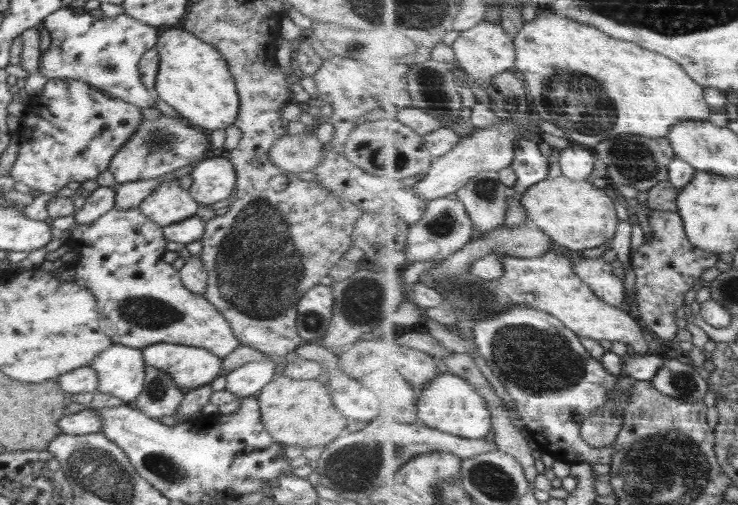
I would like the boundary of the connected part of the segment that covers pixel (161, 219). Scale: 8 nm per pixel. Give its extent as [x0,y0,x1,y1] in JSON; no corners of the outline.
[138,178,199,227]

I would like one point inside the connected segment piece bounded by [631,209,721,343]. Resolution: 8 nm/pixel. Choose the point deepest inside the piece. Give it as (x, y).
(668, 265)

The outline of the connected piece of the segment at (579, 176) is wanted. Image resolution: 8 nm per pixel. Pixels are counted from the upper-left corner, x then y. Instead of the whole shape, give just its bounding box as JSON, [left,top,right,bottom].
[561,146,597,181]

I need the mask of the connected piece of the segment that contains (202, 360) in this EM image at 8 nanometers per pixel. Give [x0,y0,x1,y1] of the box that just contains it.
[141,343,222,391]

